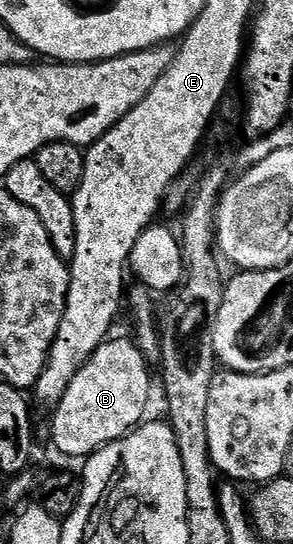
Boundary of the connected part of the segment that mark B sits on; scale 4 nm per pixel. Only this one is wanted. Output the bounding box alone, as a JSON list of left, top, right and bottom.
[51,339,152,458]

